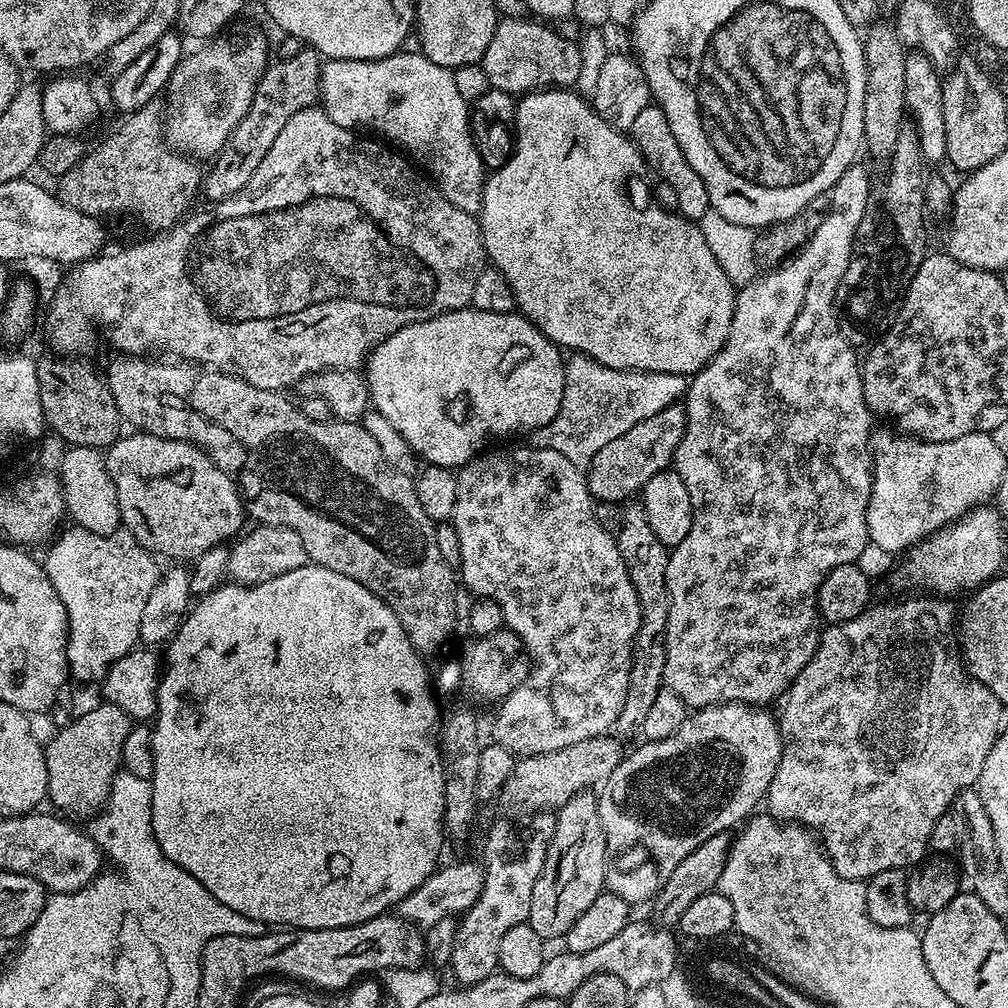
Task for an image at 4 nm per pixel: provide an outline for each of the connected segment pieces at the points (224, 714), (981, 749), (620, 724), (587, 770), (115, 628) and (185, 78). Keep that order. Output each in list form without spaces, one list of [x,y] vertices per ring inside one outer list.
[[[309,562],[309,563],[307,563],[307,564],[303,564],[303,565],[302,565],[302,567],[300,567],[300,568],[299,568],[299,569],[298,569],[298,570],[290,570],[290,574],[278,574],[278,575],[277,575],[277,576],[275,576],[275,577],[274,577],[274,578],[270,578],[270,582],[262,582],[262,583],[261,583],[261,584],[253,584],[253,585],[251,585],[251,586],[245,586],[245,585],[243,585],[243,584],[237,584],[237,583],[235,583],[235,582],[224,582],[224,583],[221,583],[221,585],[220,585],[220,587],[219,587],[219,588],[215,588],[215,590],[213,590],[213,591],[212,591],[212,592],[208,592],[208,593],[207,593],[207,594],[206,594],[206,595],[205,595],[205,596],[201,596],[201,597],[199,597],[199,599],[197,599],[197,600],[196,600],[196,601],[195,601],[195,603],[193,603],[193,604],[192,604],[192,605],[191,605],[191,608],[190,608],[190,611],[189,611],[189,612],[188,612],[188,613],[187,613],[187,615],[186,615],[186,616],[185,616],[185,618],[184,618],[184,620],[183,620],[183,621],[182,621],[182,622],[181,622],[181,624],[180,624],[180,628],[179,628],[179,629],[177,629],[177,631],[176,631],[176,633],[174,633],[174,635],[173,635],[173,636],[172,636],[172,638],[171,638],[171,640],[170,640],[170,641],[168,641],[168,642],[167,642],[167,644],[166,644],[166,650],[168,650],[168,660],[167,660],[167,656],[166,656],[166,659],[165,659],[165,660],[164,660],[164,661],[163,661],[163,664],[162,664],[162,675],[161,675],[161,678],[160,678],[160,689],[159,689],[159,690],[158,690],[158,691],[156,691],[156,714],[155,714],[155,717],[154,717],[154,727],[153,727],[153,728],[152,728],[152,745],[153,745],[153,746],[154,746],[154,774],[153,774],[153,775],[152,775],[152,778],[151,778],[151,781],[150,781],[150,783],[151,783],[151,785],[152,785],[152,825],[153,825],[153,826],[154,826],[154,838],[155,838],[155,839],[156,839],[156,841],[157,841],[157,842],[158,842],[158,846],[159,846],[159,847],[160,847],[160,848],[161,848],[161,850],[163,850],[163,851],[164,851],[164,853],[165,853],[165,854],[166,854],[166,858],[170,858],[170,859],[171,859],[171,860],[173,860],[173,861],[174,861],[174,862],[175,862],[175,863],[176,863],[176,864],[177,864],[177,865],[178,865],[178,866],[182,866],[182,870],[186,870],[186,871],[187,871],[187,872],[189,872],[189,873],[190,873],[190,874],[194,874],[194,878],[198,878],[198,882],[202,882],[202,886],[206,886],[206,890],[210,890],[210,894],[214,894],[214,898],[218,898],[218,902],[222,902],[222,906],[230,906],[230,910],[234,910],[234,911],[235,911],[235,912],[237,912],[237,913],[238,913],[238,914],[242,914],[242,915],[243,915],[243,916],[245,916],[245,917],[246,917],[246,918],[250,918],[250,919],[251,919],[251,920],[257,920],[257,921],[258,921],[258,923],[260,923],[260,924],[263,924],[263,925],[265,925],[265,926],[283,926],[283,927],[284,927],[284,928],[285,928],[285,929],[288,929],[288,930],[299,930],[299,929],[301,929],[301,928],[353,928],[353,926],[355,926],[355,924],[361,924],[361,923],[362,923],[362,922],[366,922],[366,921],[367,921],[367,920],[372,920],[372,919],[373,919],[373,918],[374,918],[374,917],[376,917],[376,916],[383,916],[383,915],[385,915],[385,913],[387,913],[387,912],[388,912],[388,911],[389,911],[389,910],[392,910],[392,909],[395,909],[395,908],[396,908],[396,907],[397,907],[397,904],[399,904],[399,903],[400,903],[400,900],[402,900],[402,899],[404,899],[404,898],[406,898],[406,896],[407,896],[407,895],[408,895],[408,894],[410,894],[410,893],[411,893],[411,892],[412,892],[412,891],[414,891],[414,890],[416,890],[416,889],[418,889],[418,886],[421,886],[421,885],[422,885],[422,882],[426,882],[426,880],[427,880],[427,879],[428,879],[428,878],[430,878],[430,876],[431,876],[431,875],[432,875],[432,874],[433,874],[433,872],[435,872],[435,871],[436,871],[436,870],[437,870],[437,868],[438,868],[438,865],[439,865],[439,864],[440,864],[440,863],[441,863],[441,860],[440,860],[440,847],[442,847],[442,846],[443,846],[443,844],[446,844],[446,829],[445,829],[445,827],[444,827],[444,767],[443,767],[443,766],[442,766],[442,758],[441,758],[441,757],[440,757],[440,738],[439,738],[439,735],[440,735],[440,730],[441,730],[441,727],[442,727],[442,712],[439,712],[439,710],[438,710],[438,709],[436,709],[436,700],[435,700],[435,698],[434,698],[434,697],[432,697],[432,684],[431,684],[431,682],[430,682],[430,681],[428,681],[428,668],[427,668],[427,666],[426,666],[426,665],[424,665],[424,660],[425,660],[425,657],[424,657],[424,656],[423,656],[423,655],[421,655],[421,653],[419,653],[419,652],[417,652],[417,650],[416,650],[416,648],[415,648],[415,647],[414,647],[414,645],[412,645],[412,643],[411,643],[411,642],[410,642],[410,638],[409,638],[409,637],[408,637],[408,635],[407,635],[407,634],[406,634],[406,630],[405,630],[405,629],[404,629],[404,627],[403,627],[403,626],[402,626],[402,622],[398,622],[398,614],[394,614],[394,610],[390,610],[390,606],[386,606],[386,602],[382,602],[382,598],[378,598],[378,597],[377,597],[377,596],[376,596],[376,595],[374,595],[374,593],[373,593],[373,592],[371,592],[371,591],[370,591],[370,590],[366,590],[366,586],[362,586],[362,582],[354,582],[354,578],[346,578],[346,574],[338,574],[338,573],[337,573],[337,572],[335,572],[335,571],[334,571],[334,570],[326,570],[326,569],[325,569],[325,568],[323,568],[323,567],[322,567],[322,566],[318,566],[318,565],[317,565],[317,564],[313,564],[313,563],[311,563],[311,562]]]
[[[936,594],[912,596],[897,604],[882,604],[869,607],[867,612],[850,622],[829,624],[821,631],[820,641],[814,650],[814,658],[794,678],[783,701],[784,713],[779,713],[780,737],[782,738],[782,758],[778,770],[768,787],[766,808],[781,822],[795,822],[804,825],[822,841],[824,852],[832,861],[834,870],[842,878],[866,882],[874,874],[891,868],[911,869],[919,865],[929,855],[931,831],[938,818],[953,807],[954,801],[964,789],[979,785],[982,766],[986,766],[986,754],[994,746],[996,737],[1002,731],[1005,705],[985,684],[978,682],[964,667],[964,658],[958,647],[958,612],[952,609],[951,599]]]
[[[630,506],[624,508],[622,530],[615,533],[616,545],[620,551],[622,562],[630,574],[630,582],[634,582],[634,590],[640,603],[640,629],[636,635],[636,643],[632,646],[632,666],[630,668],[630,684],[626,690],[626,702],[622,702],[622,714],[618,714],[615,731],[621,737],[636,736],[642,722],[646,722],[646,714],[654,702],[654,694],[665,687],[664,667],[666,666],[666,646],[664,635],[670,614],[670,598],[666,570],[670,550],[650,530],[650,522],[646,522],[643,507]]]
[[[605,734],[586,738],[586,742],[574,742],[574,746],[562,746],[562,750],[517,759],[509,780],[500,791],[499,803],[521,804],[532,812],[560,809],[571,796],[595,789],[620,765],[626,752],[620,749],[619,742],[615,735]]]
[[[66,528],[51,541],[52,549],[49,550],[48,557],[43,557],[42,563],[50,582],[54,582],[54,590],[58,590],[58,598],[62,598],[62,606],[66,606],[68,670],[71,679],[76,682],[96,682],[108,673],[108,668],[118,662],[118,658],[137,647],[142,609],[150,590],[160,580],[162,568],[156,565],[157,557],[141,546],[138,538],[134,538],[134,534],[127,530],[103,536],[85,528]]]
[[[252,32],[245,40],[216,38],[197,52],[181,55],[178,66],[168,80],[168,108],[162,112],[162,135],[173,152],[193,158],[220,155],[232,132],[250,110],[256,84],[270,63],[270,44],[260,32]]]

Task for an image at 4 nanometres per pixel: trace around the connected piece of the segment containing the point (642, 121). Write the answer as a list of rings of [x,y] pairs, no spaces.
[[[649,102],[646,110],[634,118],[630,129],[630,138],[636,144],[636,149],[644,155],[647,167],[652,168],[676,191],[676,200],[680,215],[687,220],[699,222],[702,214],[706,214],[712,208],[710,194],[706,194],[706,182],[698,178],[698,173],[690,162],[686,162],[686,154],[682,154],[682,146],[678,146],[678,141],[670,130],[670,122],[666,122],[666,114],[654,102]]]

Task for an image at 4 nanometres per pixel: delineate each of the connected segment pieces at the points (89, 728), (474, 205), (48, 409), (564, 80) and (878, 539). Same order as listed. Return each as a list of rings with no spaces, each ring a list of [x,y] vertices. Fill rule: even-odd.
[[[101,702],[97,708],[90,710],[86,714],[72,718],[72,721],[53,738],[47,741],[44,757],[46,758],[46,770],[48,771],[48,794],[47,799],[52,800],[52,804],[57,813],[72,816],[88,816],[92,818],[97,815],[107,805],[108,795],[112,792],[112,783],[117,772],[121,771],[122,765],[122,742],[126,742],[126,734],[134,726],[131,716],[126,714],[118,706]]]
[[[400,51],[384,60],[325,59],[320,69],[319,103],[330,122],[401,144],[396,146],[409,157],[416,156],[421,169],[432,171],[431,179],[444,199],[454,202],[458,210],[479,213],[486,169],[472,140],[469,101],[458,94],[451,68],[438,66],[422,54]]]
[[[59,355],[36,360],[38,391],[41,394],[44,423],[73,448],[107,450],[122,435],[122,421],[118,402],[110,394],[108,381],[80,358],[61,358]],[[60,359],[60,360],[59,360]],[[121,428],[121,429],[120,429]]]
[[[520,16],[497,19],[494,38],[490,38],[482,61],[489,85],[513,94],[527,94],[541,88],[571,89],[578,78],[578,70],[582,70],[579,43],[575,39],[567,40],[552,29],[555,27],[539,19],[527,19]]]
[[[888,426],[880,427],[873,431],[870,445],[872,493],[866,522],[869,541],[882,546],[882,550],[893,554],[907,553],[908,549],[928,536],[933,536],[949,524],[955,524],[975,508],[987,505],[991,501],[988,499],[999,490],[1000,483],[1004,480],[1006,462],[1002,458],[1002,450],[996,445],[995,435],[975,432],[962,438],[954,438],[950,442],[930,442],[901,434]]]

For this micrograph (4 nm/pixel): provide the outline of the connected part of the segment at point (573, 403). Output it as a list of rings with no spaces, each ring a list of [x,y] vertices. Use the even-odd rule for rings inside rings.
[[[579,354],[564,365],[564,397],[558,414],[530,436],[531,447],[558,450],[574,466],[587,469],[594,454],[626,430],[652,414],[675,405],[687,393],[689,377],[665,372],[629,372],[602,366]]]

